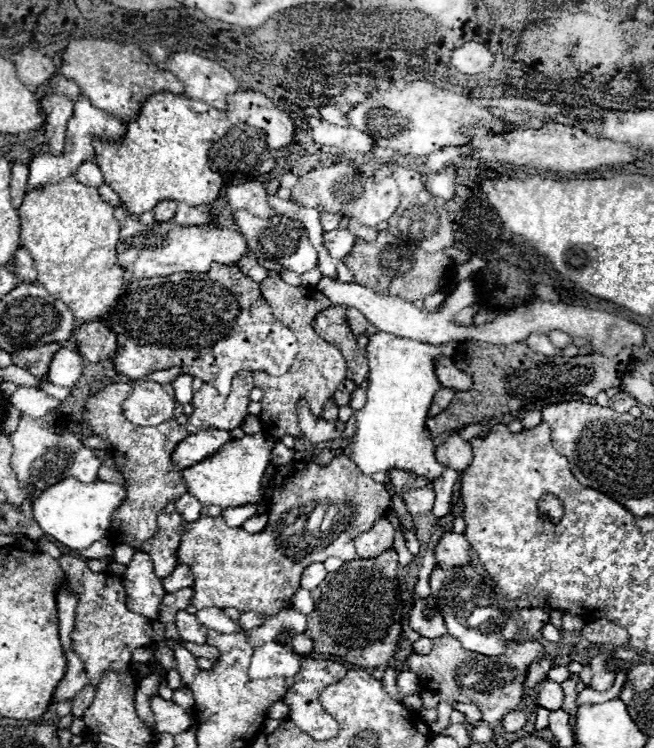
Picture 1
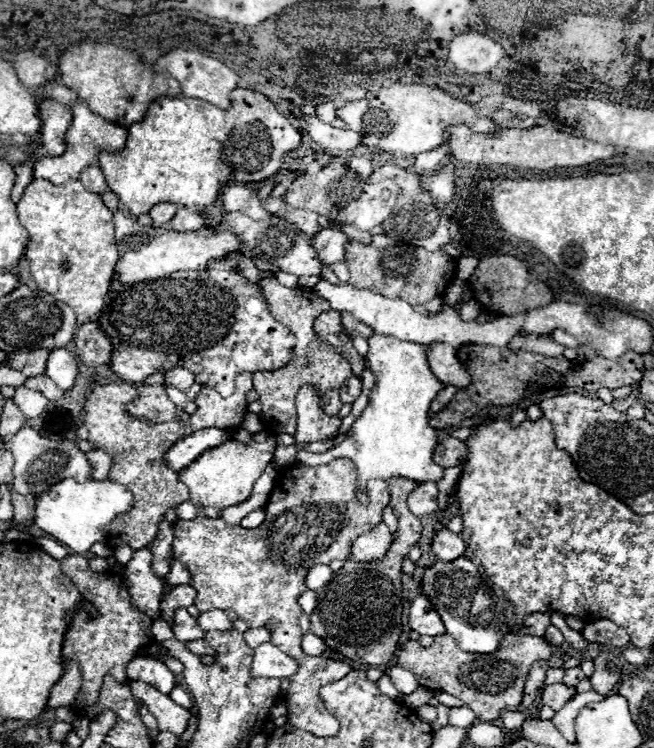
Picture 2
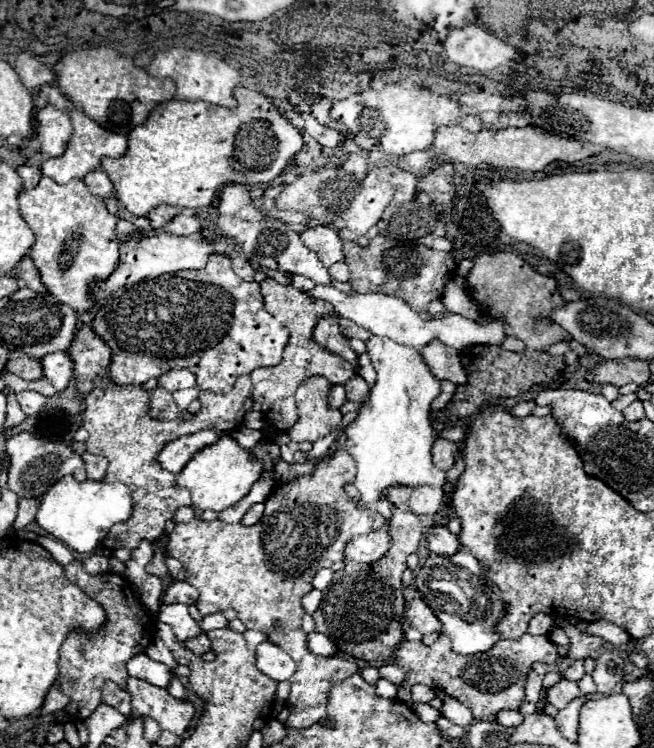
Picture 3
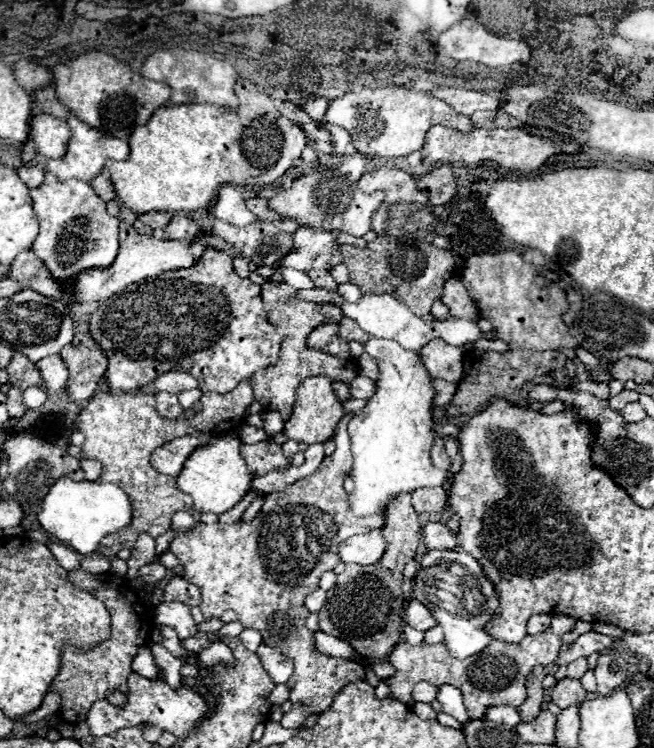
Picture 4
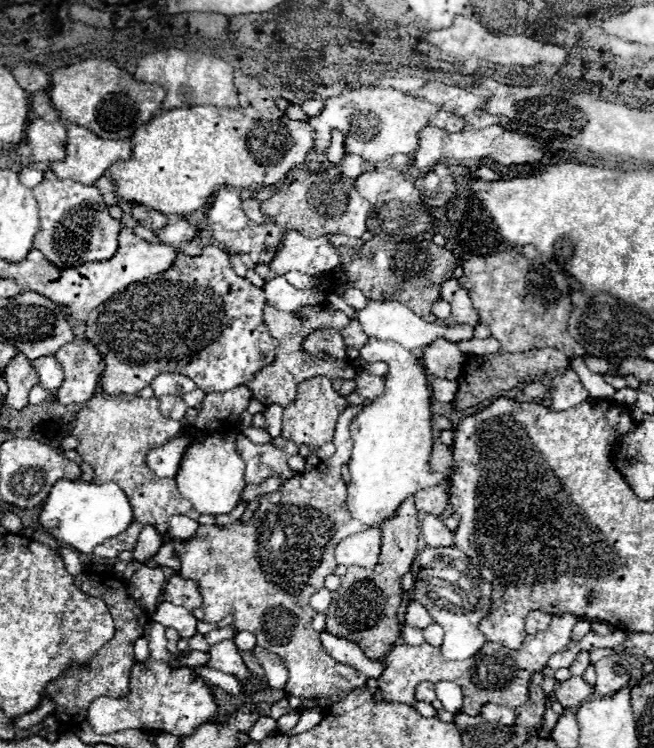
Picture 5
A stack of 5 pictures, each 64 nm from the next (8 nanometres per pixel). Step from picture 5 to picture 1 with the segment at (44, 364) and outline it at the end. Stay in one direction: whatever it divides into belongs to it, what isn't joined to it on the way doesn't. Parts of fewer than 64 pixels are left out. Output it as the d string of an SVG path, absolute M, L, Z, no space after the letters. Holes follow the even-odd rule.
M60 348L54 354L54 360L50 360L50 372L46 374L56 386L64 386L64 388L72 388L80 376L82 376L82 358L78 352L70 350L70 348Z

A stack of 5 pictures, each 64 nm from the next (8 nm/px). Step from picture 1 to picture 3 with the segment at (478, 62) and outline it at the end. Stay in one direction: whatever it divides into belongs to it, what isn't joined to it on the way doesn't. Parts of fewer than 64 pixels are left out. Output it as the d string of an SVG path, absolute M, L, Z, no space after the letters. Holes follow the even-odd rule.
M476 24L454 28L444 40L444 52L454 64L480 72L490 72L490 66L498 68L504 62L518 58L514 46L498 40Z

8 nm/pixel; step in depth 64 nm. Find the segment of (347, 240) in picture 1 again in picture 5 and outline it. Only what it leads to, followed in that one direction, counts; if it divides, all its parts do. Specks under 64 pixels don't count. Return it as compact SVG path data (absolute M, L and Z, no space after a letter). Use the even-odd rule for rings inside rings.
M292 230L282 236L282 248L278 248L278 256L274 256L268 266L280 276L288 274L290 270L312 276L316 272L328 272L340 266L340 256L330 244L328 236L310 240Z

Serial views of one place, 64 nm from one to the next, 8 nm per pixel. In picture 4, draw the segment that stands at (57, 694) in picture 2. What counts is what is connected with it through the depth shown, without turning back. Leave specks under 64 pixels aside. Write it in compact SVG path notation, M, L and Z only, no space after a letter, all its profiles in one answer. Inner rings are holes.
M48 692L48 694L44 696L44 702L40 704L40 708L38 708L38 710L34 710L30 716L24 716L24 718L22 718L22 722L24 722L24 724L40 722L42 718L52 716L52 714L54 714L58 708L60 708L60 696L56 696L56 694Z

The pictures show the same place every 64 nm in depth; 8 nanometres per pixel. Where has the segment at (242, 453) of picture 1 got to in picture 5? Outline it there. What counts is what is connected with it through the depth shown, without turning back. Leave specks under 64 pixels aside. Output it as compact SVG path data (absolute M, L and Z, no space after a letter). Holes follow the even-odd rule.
M236 432L228 434L208 434L200 444L190 444L182 464L178 466L176 488L192 502L192 508L198 514L226 514L240 504L242 490L246 488L244 480L244 462L236 452Z

